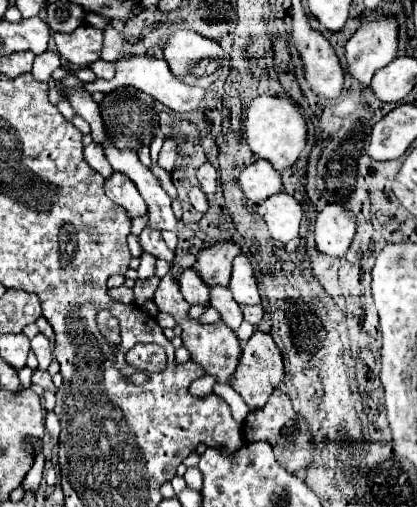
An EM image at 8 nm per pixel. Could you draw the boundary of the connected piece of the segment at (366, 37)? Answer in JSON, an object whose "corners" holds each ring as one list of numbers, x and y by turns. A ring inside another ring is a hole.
{"corners":[[396,16,364,20,360,30,346,42,346,68,366,90,376,70,388,66,396,58,398,22]]}

